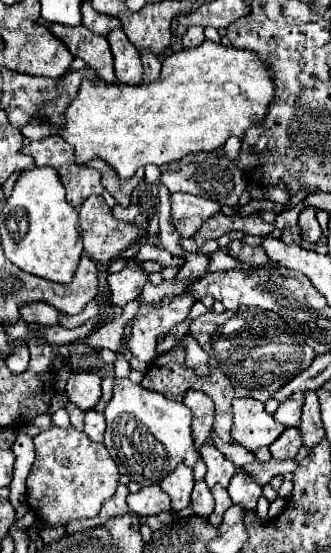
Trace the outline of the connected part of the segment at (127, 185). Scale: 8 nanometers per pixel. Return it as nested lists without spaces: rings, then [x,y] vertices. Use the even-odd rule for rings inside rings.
[[[94,158],[92,162],[88,162],[88,166],[92,166],[92,168],[96,168],[100,174],[102,174],[102,184],[104,184],[104,188],[116,198],[116,202],[120,204],[120,206],[128,206],[130,204],[130,194],[132,194],[132,190],[138,186],[138,182],[144,178],[144,170],[140,168],[130,180],[120,180],[118,176],[116,176],[116,172],[104,162],[104,160],[98,160],[98,158]]]

